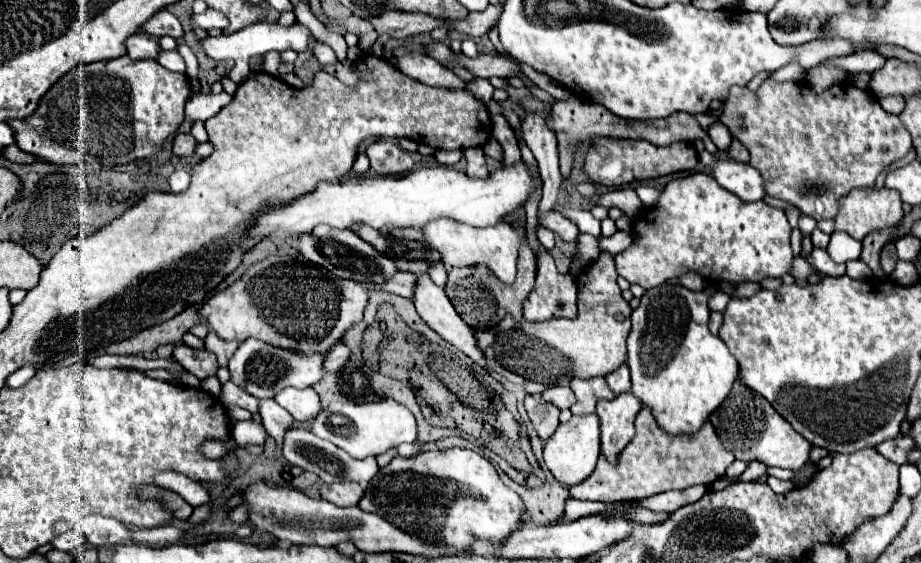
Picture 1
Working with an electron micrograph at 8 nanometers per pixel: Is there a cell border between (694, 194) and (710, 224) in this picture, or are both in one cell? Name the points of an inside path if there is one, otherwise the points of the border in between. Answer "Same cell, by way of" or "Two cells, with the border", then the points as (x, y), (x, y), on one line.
Same cell, by way of (694, 215)

